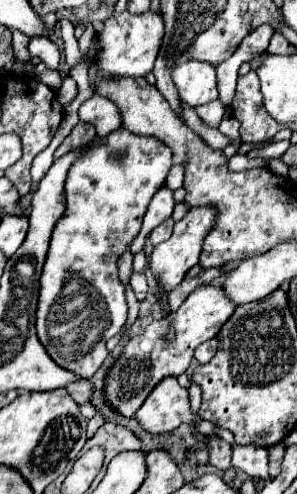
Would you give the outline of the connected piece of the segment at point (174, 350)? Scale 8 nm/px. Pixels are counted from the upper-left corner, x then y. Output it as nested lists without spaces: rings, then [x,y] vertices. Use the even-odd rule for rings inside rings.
[[[200,286],[196,288],[186,302],[176,310],[170,312],[162,320],[154,320],[152,324],[146,326],[146,330],[138,336],[132,336],[124,348],[122,354],[112,362],[106,382],[104,382],[104,400],[110,404],[120,416],[132,418],[136,410],[144,404],[146,396],[152,392],[152,388],[162,382],[162,378],[178,378],[184,374],[192,362],[194,348],[206,340],[216,338],[224,322],[232,316],[234,304],[224,296],[222,288],[212,288],[212,286]],[[170,326],[176,328],[174,338],[168,340]],[[146,372],[148,372],[148,382],[146,382]]]

